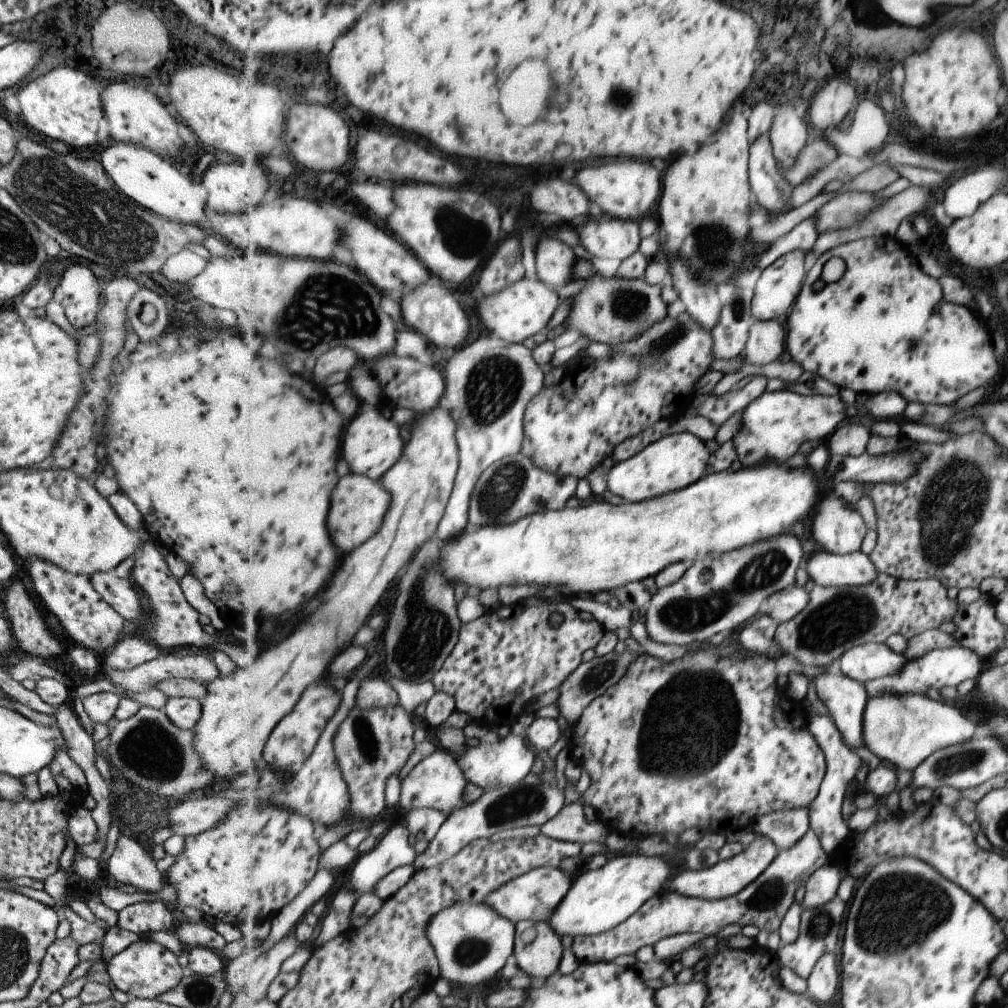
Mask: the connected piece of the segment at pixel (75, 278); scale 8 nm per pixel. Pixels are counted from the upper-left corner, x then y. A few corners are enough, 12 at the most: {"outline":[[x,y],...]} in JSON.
{"outline":[[65,270],[58,285],[66,322],[93,324],[101,292],[91,270]]}

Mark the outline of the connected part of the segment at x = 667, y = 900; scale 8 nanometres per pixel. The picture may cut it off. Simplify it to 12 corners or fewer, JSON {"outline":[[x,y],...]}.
{"outline":[[810,829],[739,894],[665,890],[619,926],[578,936],[581,963],[729,924],[780,932],[828,858]]}

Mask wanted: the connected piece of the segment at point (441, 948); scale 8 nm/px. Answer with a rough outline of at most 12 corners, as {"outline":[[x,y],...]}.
{"outline":[[459,902],[426,935],[440,976],[472,987],[514,954],[514,924]]}

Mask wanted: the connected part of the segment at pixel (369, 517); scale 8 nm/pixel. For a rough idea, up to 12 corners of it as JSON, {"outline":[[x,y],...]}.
{"outline":[[353,472],[333,490],[335,546],[353,552],[384,523],[391,493]]}

